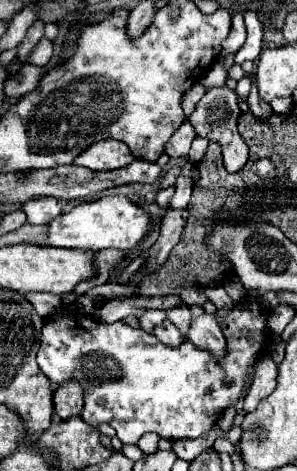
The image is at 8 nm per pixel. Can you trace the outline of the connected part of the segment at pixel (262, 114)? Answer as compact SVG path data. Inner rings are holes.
M256 85L252 87L252 91L250 91L250 95L248 95L246 101L248 101L248 105L250 105L250 111L252 111L260 121L268 121L268 117L274 115L272 107L270 107L268 103L262 103L262 101L260 101L260 97L258 97L258 93L256 93Z

